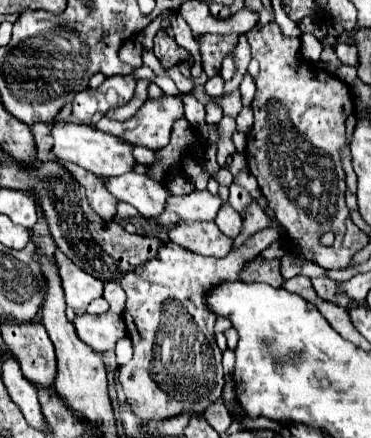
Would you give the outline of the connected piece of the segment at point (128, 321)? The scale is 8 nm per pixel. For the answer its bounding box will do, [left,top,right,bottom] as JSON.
[120,228,280,420]

